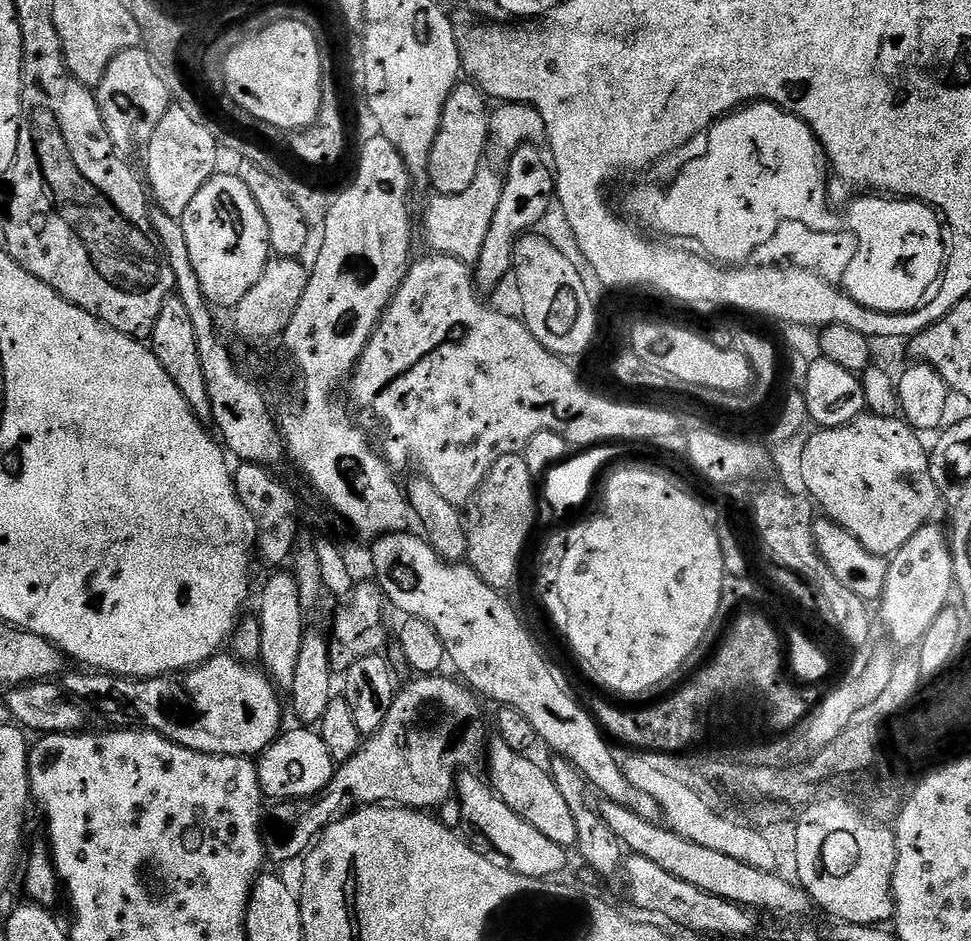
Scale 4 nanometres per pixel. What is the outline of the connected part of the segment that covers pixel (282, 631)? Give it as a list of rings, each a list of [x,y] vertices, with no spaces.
[[[280,570],[269,578],[260,594],[260,625],[262,626],[262,654],[259,663],[281,693],[291,693],[294,673],[298,667],[298,653],[302,650],[302,638],[306,631],[306,611],[299,605],[298,582],[287,571]]]

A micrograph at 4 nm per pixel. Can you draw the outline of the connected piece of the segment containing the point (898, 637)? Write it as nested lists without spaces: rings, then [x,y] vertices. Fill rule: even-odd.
[[[929,522],[919,528],[898,550],[895,556],[888,560],[886,586],[880,595],[880,620],[888,631],[888,636],[900,648],[915,649],[924,639],[926,630],[934,626],[934,618],[949,607],[951,596],[954,596],[954,566],[952,565],[952,549],[949,537],[935,522]]]

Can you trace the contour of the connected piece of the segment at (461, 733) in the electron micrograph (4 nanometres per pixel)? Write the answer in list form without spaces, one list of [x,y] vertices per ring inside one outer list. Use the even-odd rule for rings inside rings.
[[[424,674],[419,678],[412,678],[408,685],[401,687],[396,693],[394,702],[390,706],[390,714],[386,714],[386,722],[382,722],[382,726],[372,736],[367,737],[361,743],[358,754],[354,754],[354,758],[350,758],[350,762],[339,765],[333,771],[332,780],[328,783],[328,787],[324,789],[322,796],[325,801],[332,800],[332,808],[336,811],[336,814],[343,813],[344,808],[348,804],[348,800],[352,806],[399,806],[401,808],[414,808],[417,810],[436,810],[440,807],[440,804],[446,803],[446,801],[453,799],[456,790],[456,778],[461,770],[471,769],[472,764],[476,764],[485,755],[486,749],[490,743],[490,735],[488,736],[488,728],[490,732],[490,724],[484,721],[484,708],[482,705],[481,697],[476,694],[468,686],[468,684],[461,682],[459,679],[444,676],[445,674]]]

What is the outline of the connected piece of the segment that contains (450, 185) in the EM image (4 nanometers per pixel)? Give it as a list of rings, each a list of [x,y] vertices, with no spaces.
[[[471,82],[457,83],[442,110],[442,122],[428,159],[428,182],[433,193],[460,195],[469,189],[488,149],[490,104]]]

